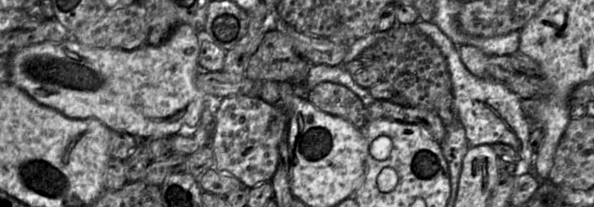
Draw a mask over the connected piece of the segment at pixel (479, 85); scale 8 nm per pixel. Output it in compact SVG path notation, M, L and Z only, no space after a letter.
M419 20L415 23L417 29L426 35L441 50L444 55L451 79L451 93L458 110L459 121L464 127L470 147L483 144L493 145L504 143L513 147L520 156L520 169L532 171L535 152L529 143L533 123L525 116L521 107L521 98L502 82L491 78L474 76L464 66L459 54L459 46L432 21Z

